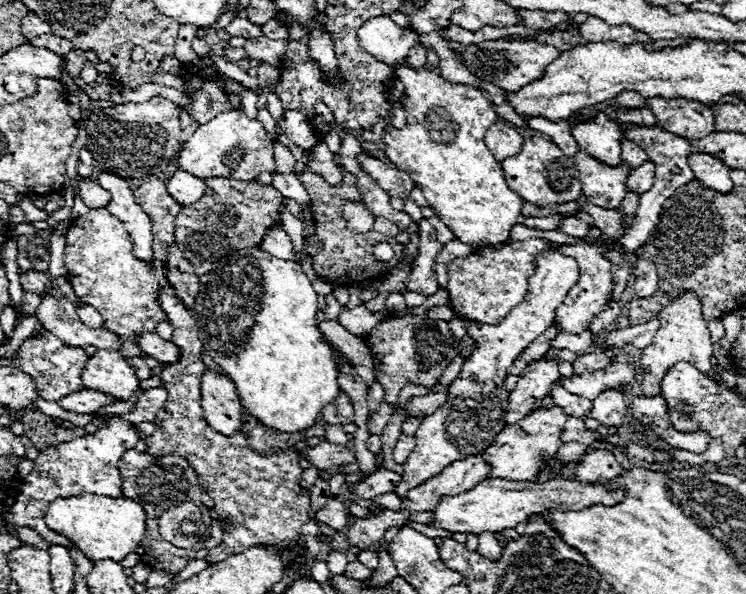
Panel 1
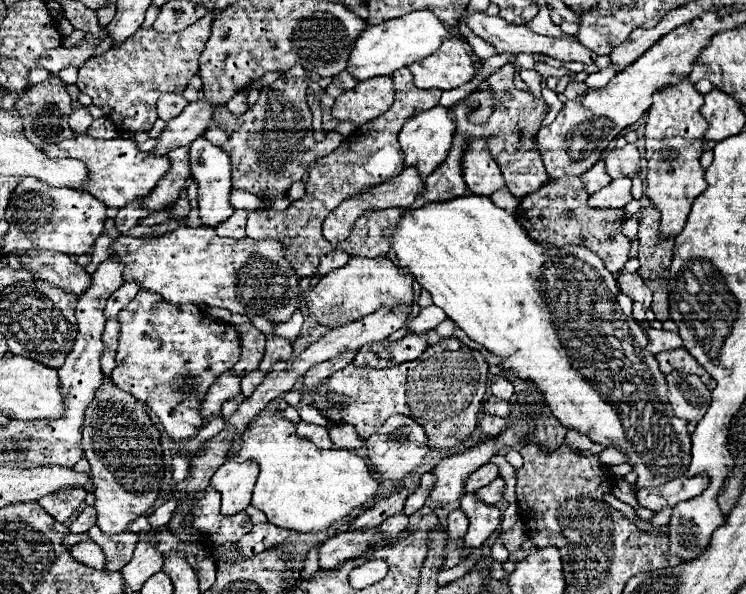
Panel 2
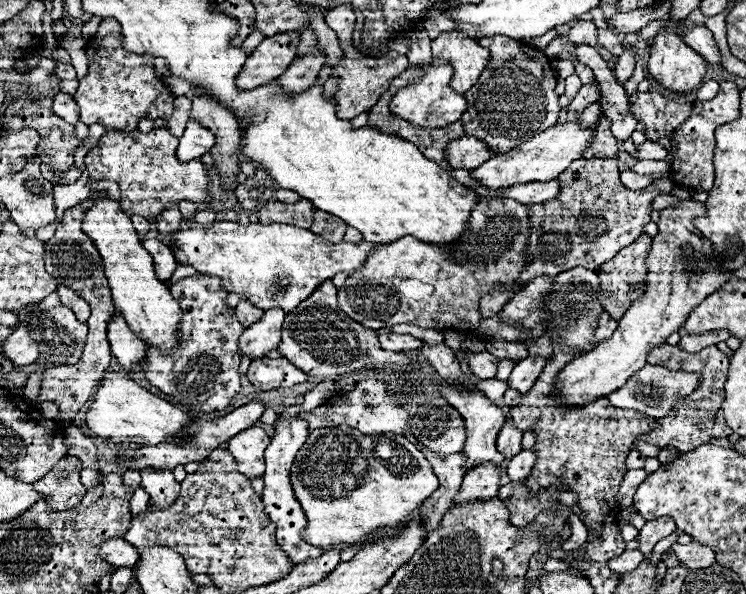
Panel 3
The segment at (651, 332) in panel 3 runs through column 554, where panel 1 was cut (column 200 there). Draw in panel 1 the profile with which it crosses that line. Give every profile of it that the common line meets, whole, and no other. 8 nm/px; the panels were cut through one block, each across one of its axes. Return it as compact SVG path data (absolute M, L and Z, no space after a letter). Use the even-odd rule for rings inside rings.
M206 370L200 380L202 408L208 424L216 432L232 436L236 430L242 430L242 406L238 400L236 386L224 374Z

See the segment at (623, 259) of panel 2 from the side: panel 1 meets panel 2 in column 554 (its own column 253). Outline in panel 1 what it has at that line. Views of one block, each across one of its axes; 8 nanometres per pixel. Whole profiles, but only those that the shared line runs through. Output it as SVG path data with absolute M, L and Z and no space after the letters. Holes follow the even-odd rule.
M204 178L204 184L206 194L196 204L182 206L180 216L176 216L176 246L198 276L210 272L212 264L218 264L236 248L260 246L266 232L282 224L278 212L282 194L272 184L230 178Z

